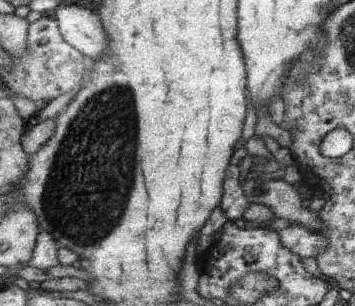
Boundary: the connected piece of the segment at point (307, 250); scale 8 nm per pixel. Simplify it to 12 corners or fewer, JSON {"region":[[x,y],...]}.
{"region":[[298,224],[277,232],[299,257],[315,258],[329,245],[326,237]]}

